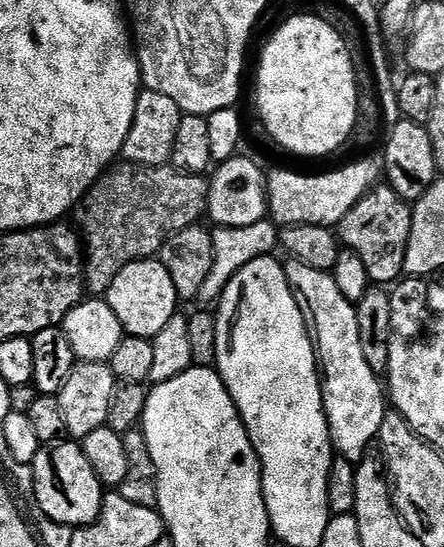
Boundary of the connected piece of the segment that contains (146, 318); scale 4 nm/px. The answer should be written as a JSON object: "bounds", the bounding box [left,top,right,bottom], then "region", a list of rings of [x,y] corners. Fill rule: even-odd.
{"bounds":[105,259,181,337],"region":[[[158,259],[129,263],[129,267],[123,268],[117,279],[113,279],[113,287],[109,287],[105,300],[113,307],[113,315],[121,319],[124,334],[129,337],[155,337],[169,319],[177,316],[178,309],[175,308],[181,305],[177,287],[173,287],[169,271],[165,271],[163,262]]]}

